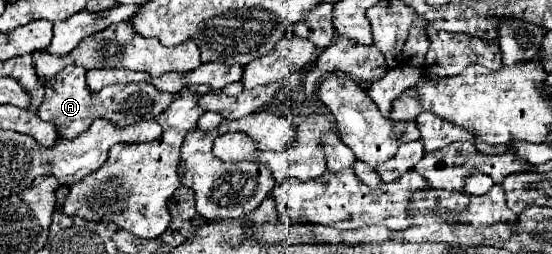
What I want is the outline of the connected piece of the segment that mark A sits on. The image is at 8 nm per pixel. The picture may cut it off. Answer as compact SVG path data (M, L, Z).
M69 65L63 71L59 71L57 77L43 81L45 85L45 97L39 109L41 119L53 121L57 135L63 139L73 139L87 131L95 119L109 119L115 127L127 127L141 121L153 121L157 115L161 115L173 99L177 99L177 93L159 91L151 83L125 83L125 85L107 85L101 91L93 93L85 85L85 73L83 67Z

